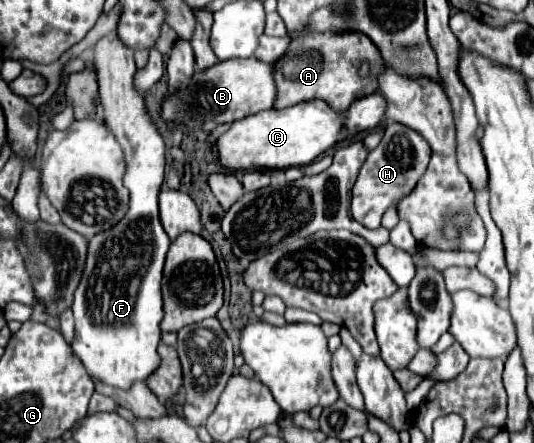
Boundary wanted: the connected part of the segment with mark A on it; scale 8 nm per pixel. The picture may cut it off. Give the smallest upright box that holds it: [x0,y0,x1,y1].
[274,30,382,112]

